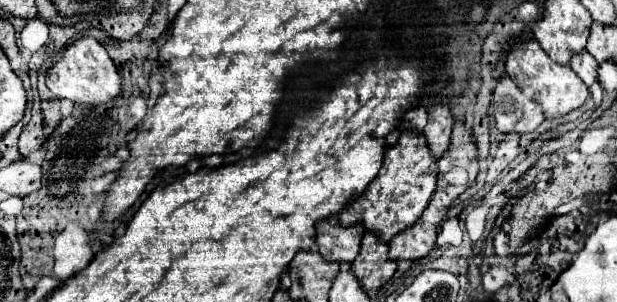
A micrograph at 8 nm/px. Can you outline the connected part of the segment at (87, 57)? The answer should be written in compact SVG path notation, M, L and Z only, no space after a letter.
M81 37L65 49L63 57L53 67L49 67L47 87L59 99L69 99L77 105L103 105L115 101L121 95L123 79L105 47L95 37Z

